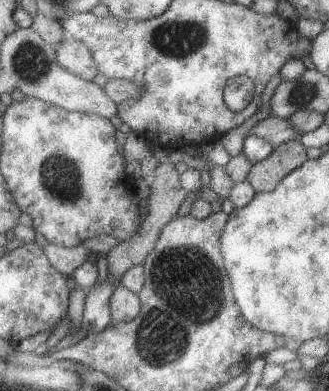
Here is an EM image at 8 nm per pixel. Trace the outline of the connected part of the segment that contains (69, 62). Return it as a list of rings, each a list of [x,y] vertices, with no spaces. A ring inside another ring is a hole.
[[[71,38],[64,39],[56,49],[56,62],[71,73],[93,82],[100,72],[91,50],[83,43]]]

